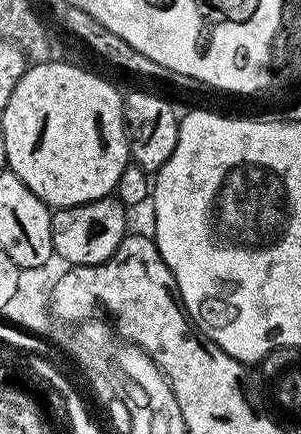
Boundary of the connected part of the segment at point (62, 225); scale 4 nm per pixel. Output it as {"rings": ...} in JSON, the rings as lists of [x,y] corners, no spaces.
{"rings":[[[115,196],[57,209],[50,224],[53,255],[68,262],[64,264],[69,267],[102,264],[107,258],[114,256],[118,244],[122,244],[125,234],[129,233],[127,213],[129,211],[124,203]]]}

